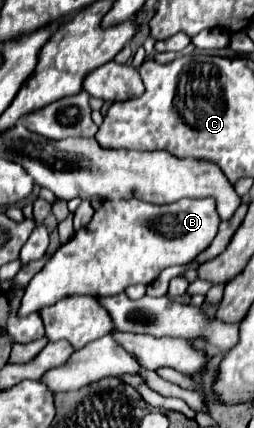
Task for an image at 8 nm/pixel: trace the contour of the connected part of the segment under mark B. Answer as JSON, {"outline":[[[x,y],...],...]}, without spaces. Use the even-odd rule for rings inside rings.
{"outline":[[[212,198],[204,200],[178,200],[172,204],[150,204],[142,200],[114,200],[114,202],[102,202],[102,206],[94,212],[92,220],[82,226],[64,246],[58,248],[58,252],[52,256],[52,260],[30,280],[26,286],[20,316],[28,316],[30,312],[38,312],[46,306],[52,306],[54,302],[72,296],[72,294],[92,294],[92,296],[114,296],[124,292],[130,284],[144,284],[148,286],[158,278],[158,274],[168,266],[188,264],[192,262],[200,252],[204,252],[210,242],[214,240],[218,232],[220,216],[216,212],[216,202]]]}

